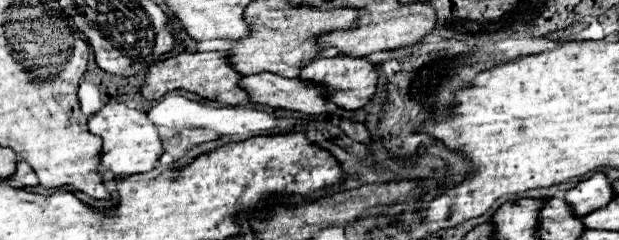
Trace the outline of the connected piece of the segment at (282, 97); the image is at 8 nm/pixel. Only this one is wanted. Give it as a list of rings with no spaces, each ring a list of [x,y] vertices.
[[[272,72],[244,76],[240,78],[240,86],[248,92],[248,98],[254,104],[286,108],[302,114],[322,114],[328,102],[322,96],[322,86],[288,80]]]

